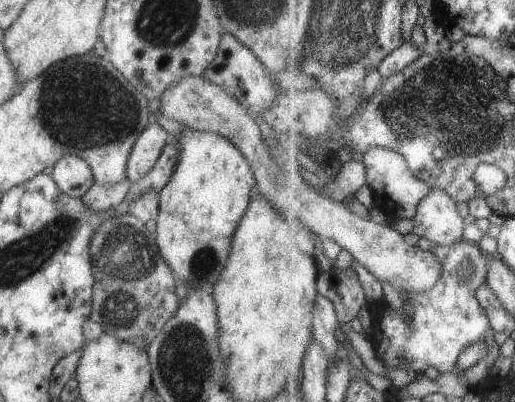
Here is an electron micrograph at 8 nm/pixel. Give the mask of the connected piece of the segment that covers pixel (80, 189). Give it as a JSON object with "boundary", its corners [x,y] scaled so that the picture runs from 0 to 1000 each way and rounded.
{"boundary":[[[120,388],[101,413],[99,435],[109,465],[144,495],[161,493],[184,453],[169,405],[148,388]]]}

